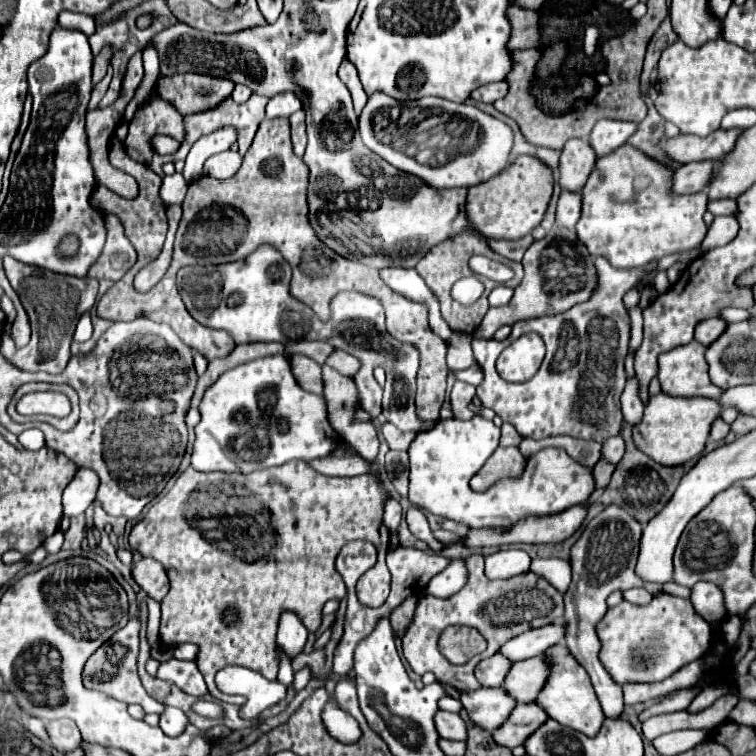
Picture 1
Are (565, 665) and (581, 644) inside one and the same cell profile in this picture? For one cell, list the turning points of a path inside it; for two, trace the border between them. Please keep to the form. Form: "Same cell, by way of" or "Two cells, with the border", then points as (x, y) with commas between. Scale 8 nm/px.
Two cells, with the border (563, 645), (571, 652), (580, 668), (587, 672), (592, 688), (595, 690), (599, 700), (600, 708), (602, 708), (606, 718)

